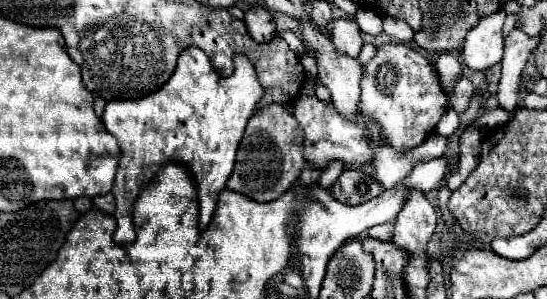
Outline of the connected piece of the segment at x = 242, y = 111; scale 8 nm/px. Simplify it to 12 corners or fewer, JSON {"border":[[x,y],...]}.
{"border":[[186,48],[166,86],[112,100],[112,194],[132,216],[168,162],[196,182],[200,228],[264,88],[240,54]]}

